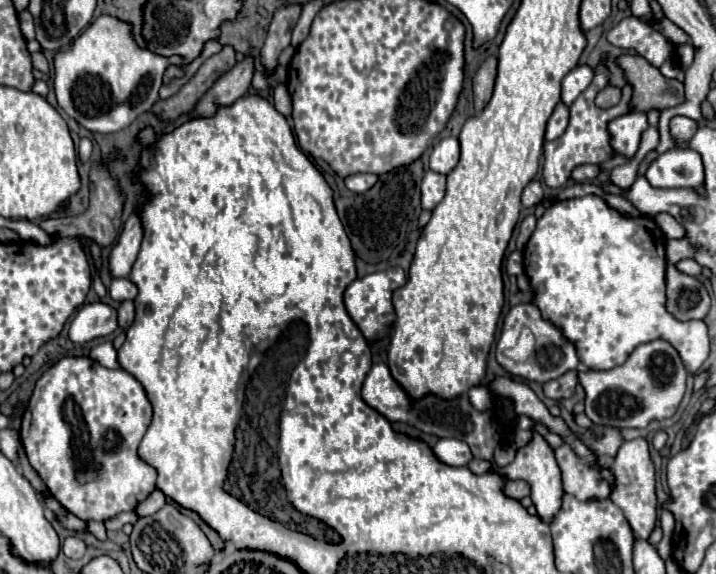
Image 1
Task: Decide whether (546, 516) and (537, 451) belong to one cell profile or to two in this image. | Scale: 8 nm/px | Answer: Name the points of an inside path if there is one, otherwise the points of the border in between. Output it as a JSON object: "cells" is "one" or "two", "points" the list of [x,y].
{"cells":"one","points":[[544,484]]}

